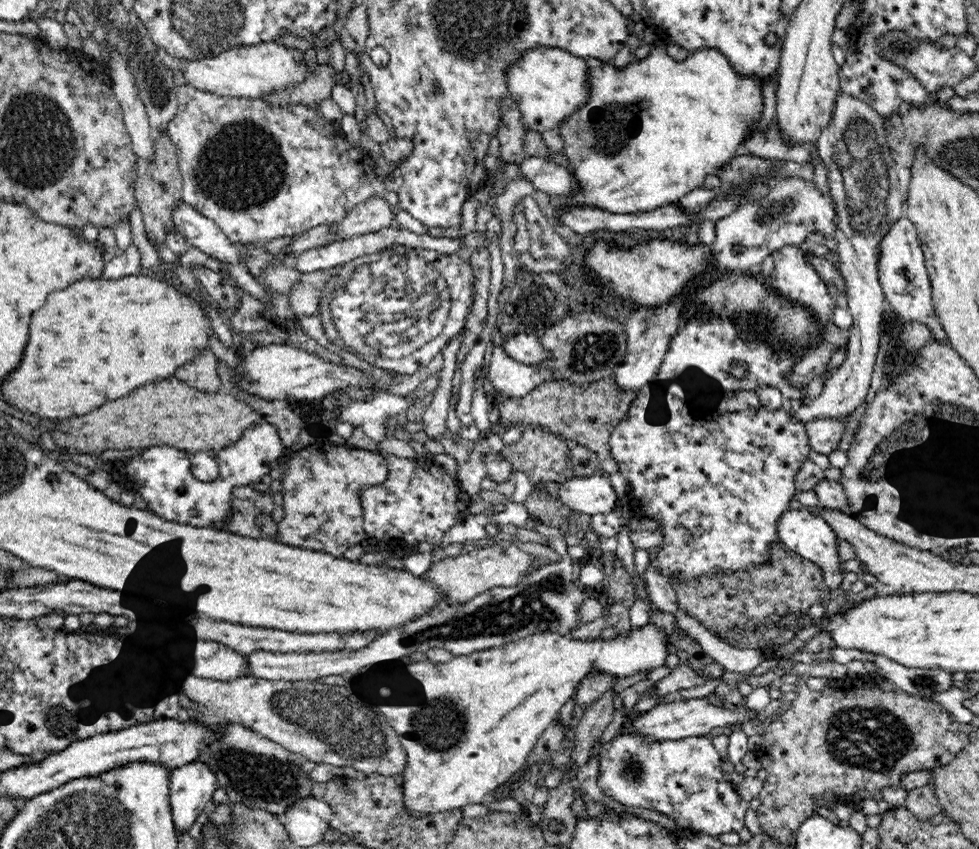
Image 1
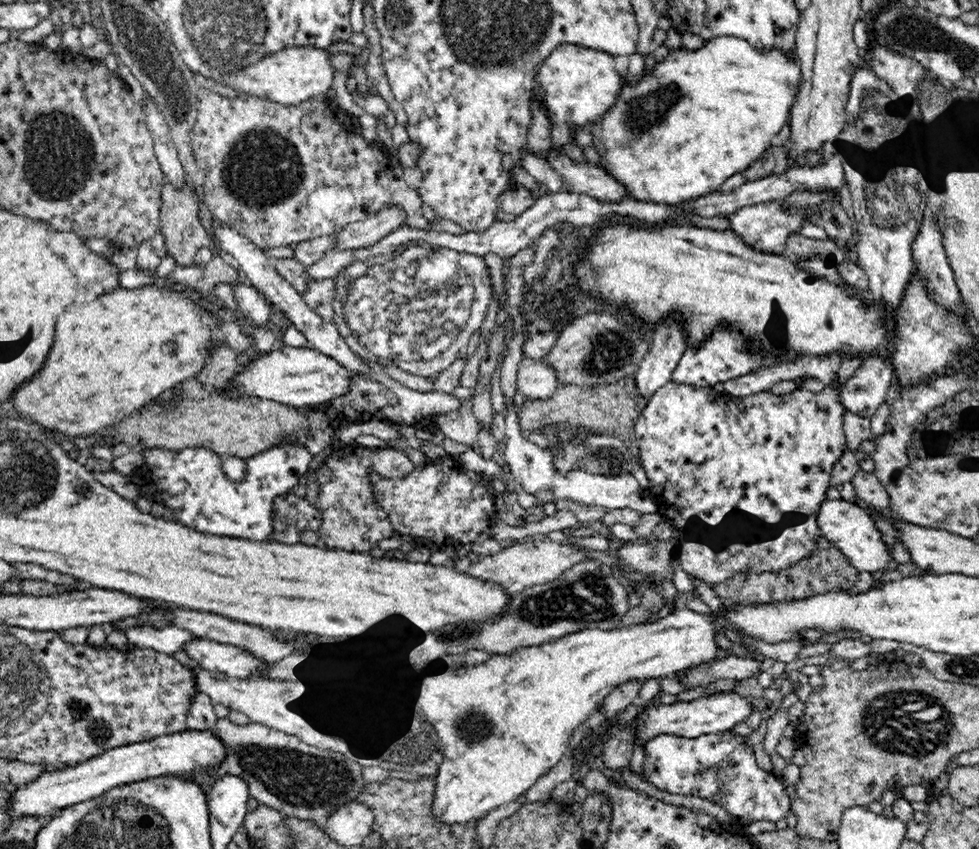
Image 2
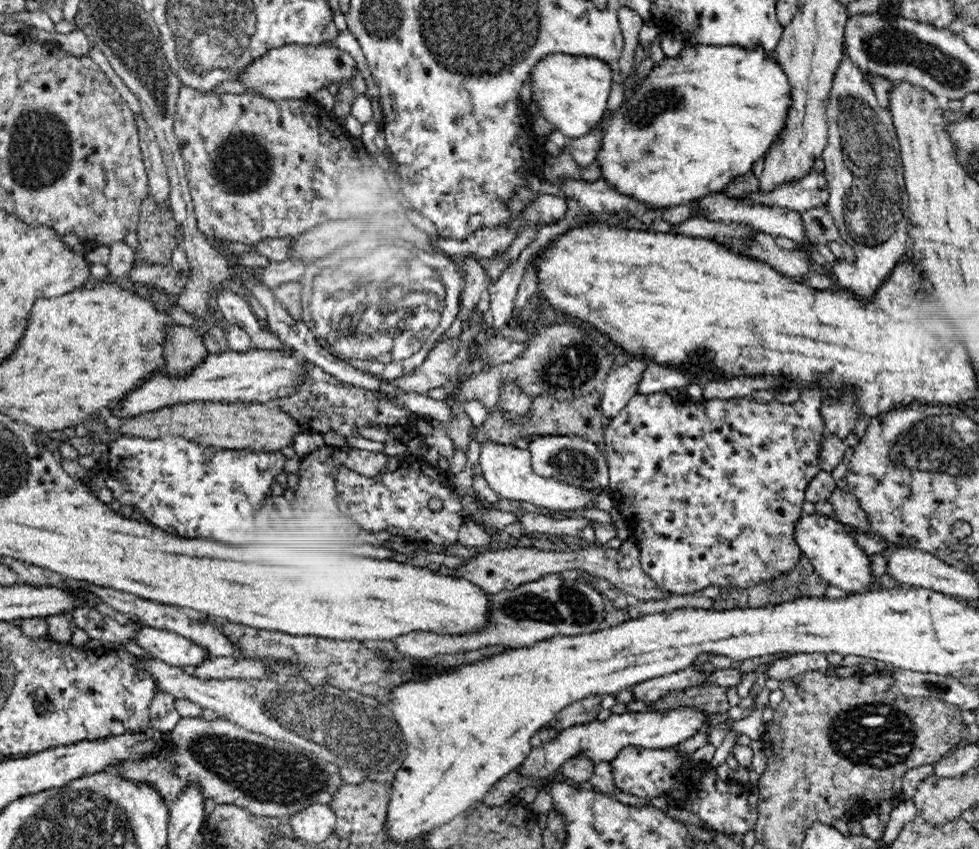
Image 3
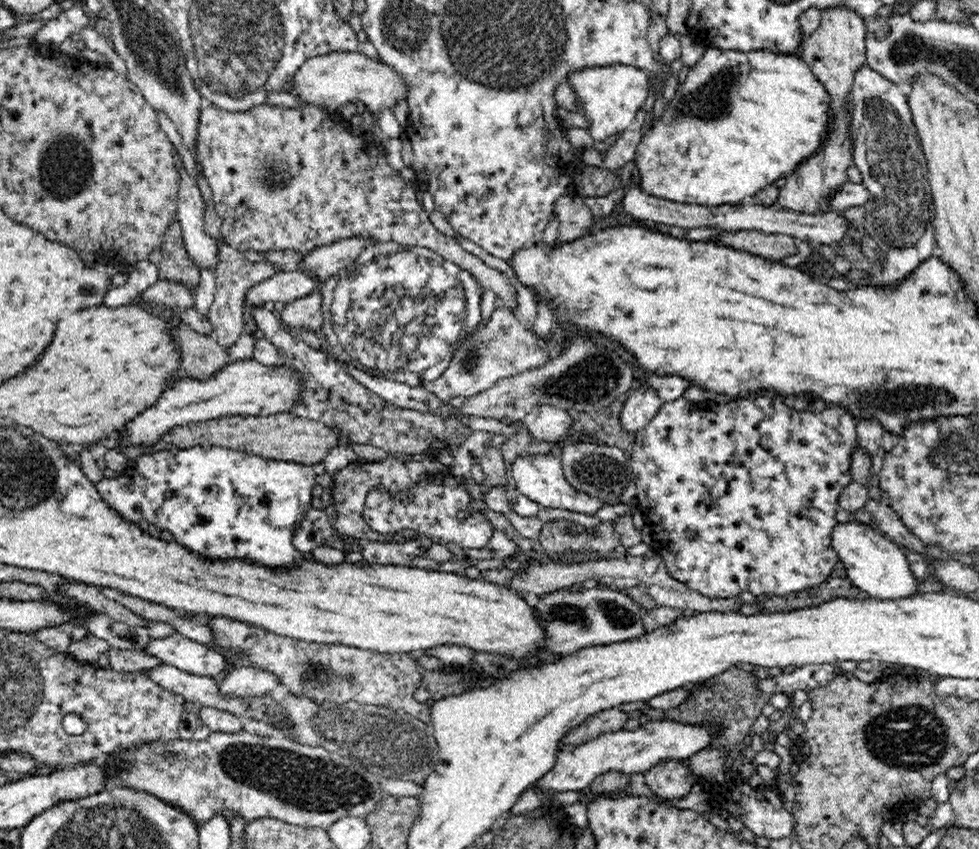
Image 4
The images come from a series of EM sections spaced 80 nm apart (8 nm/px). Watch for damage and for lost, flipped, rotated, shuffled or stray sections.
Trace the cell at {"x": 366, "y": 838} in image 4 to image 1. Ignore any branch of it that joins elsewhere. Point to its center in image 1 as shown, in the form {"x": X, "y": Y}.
{"x": 308, "y": 823}

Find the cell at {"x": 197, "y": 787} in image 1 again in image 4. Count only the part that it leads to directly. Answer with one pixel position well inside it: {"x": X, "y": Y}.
{"x": 214, "y": 838}

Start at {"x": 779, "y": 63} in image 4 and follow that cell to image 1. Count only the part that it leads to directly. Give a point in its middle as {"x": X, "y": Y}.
{"x": 652, "y": 134}

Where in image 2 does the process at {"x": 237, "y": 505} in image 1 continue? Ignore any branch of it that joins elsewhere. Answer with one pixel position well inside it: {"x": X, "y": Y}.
{"x": 292, "y": 514}

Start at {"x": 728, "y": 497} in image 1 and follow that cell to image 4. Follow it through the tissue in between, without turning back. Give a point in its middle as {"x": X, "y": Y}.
{"x": 741, "y": 497}

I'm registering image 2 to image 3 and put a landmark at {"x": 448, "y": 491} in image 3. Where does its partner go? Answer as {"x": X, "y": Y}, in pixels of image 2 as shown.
{"x": 478, "y": 489}

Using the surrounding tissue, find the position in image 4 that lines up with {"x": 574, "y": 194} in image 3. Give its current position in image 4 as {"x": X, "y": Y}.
{"x": 600, "y": 201}

